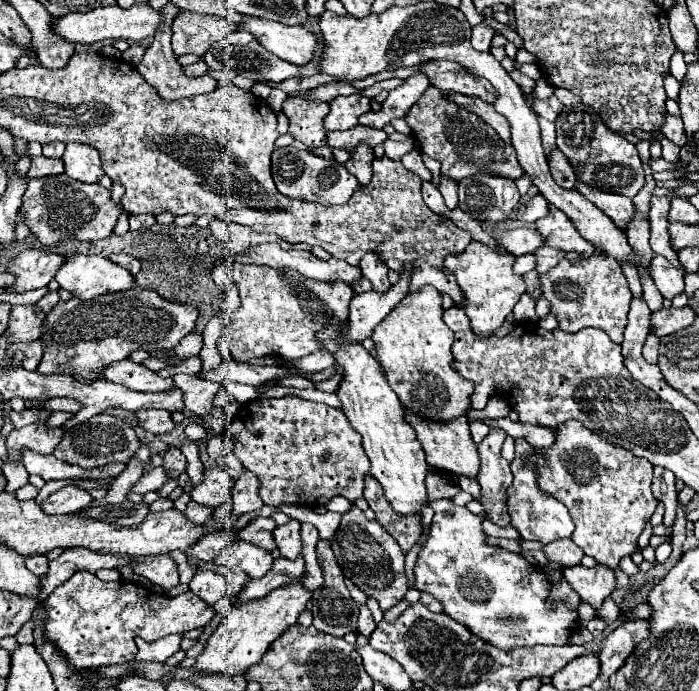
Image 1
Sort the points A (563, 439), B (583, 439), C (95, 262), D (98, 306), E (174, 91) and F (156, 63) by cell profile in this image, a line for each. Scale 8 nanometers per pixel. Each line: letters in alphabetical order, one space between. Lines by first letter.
A B
C
D
E F

